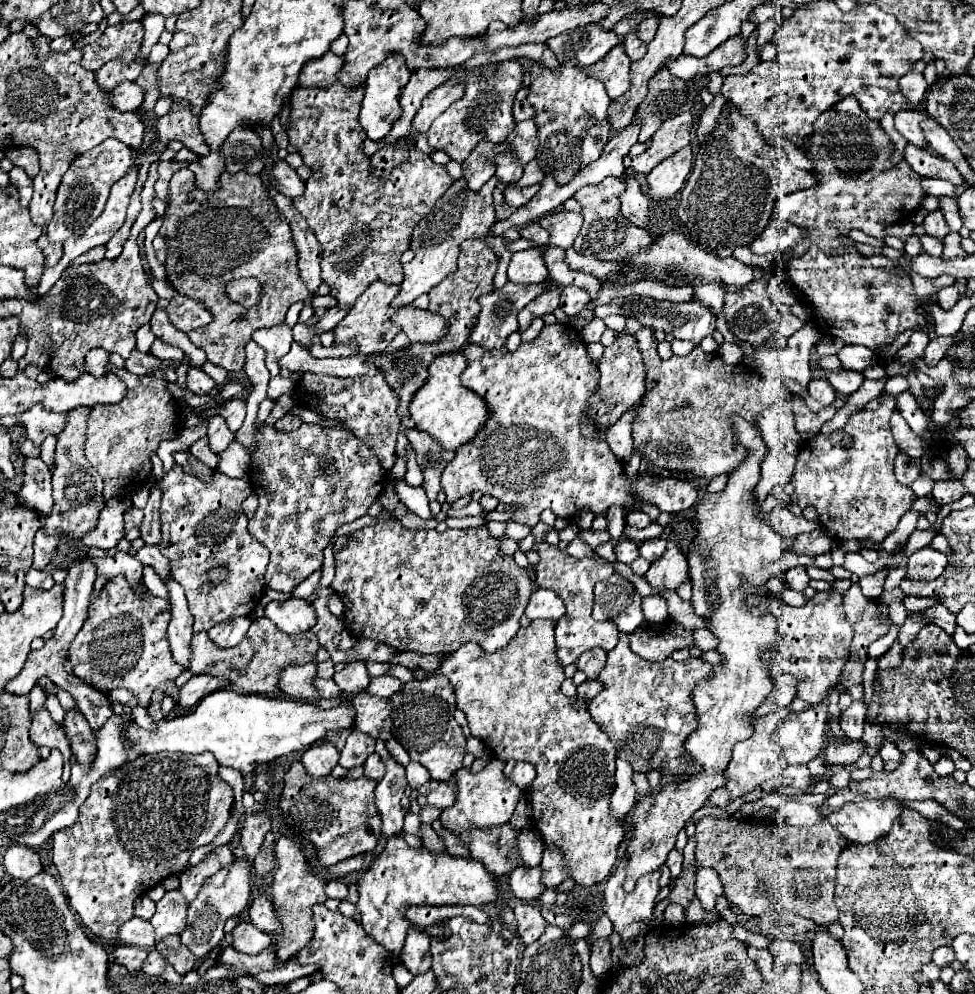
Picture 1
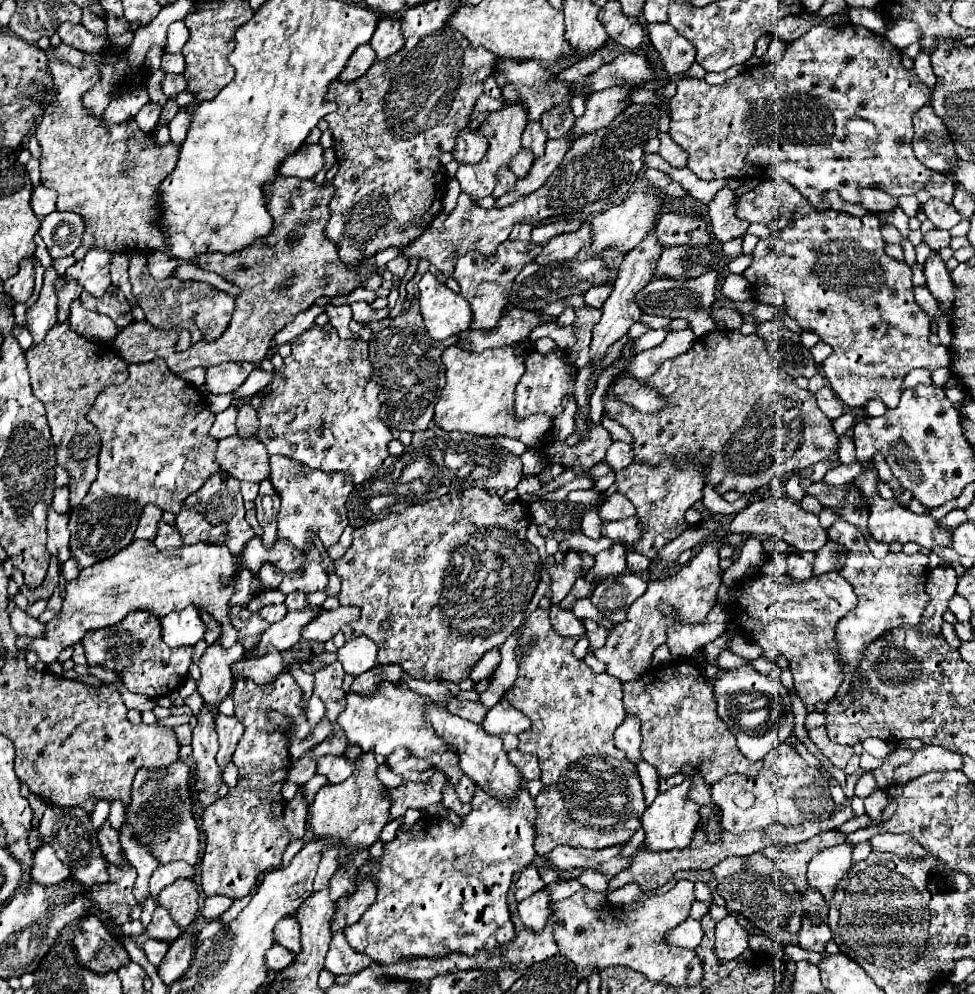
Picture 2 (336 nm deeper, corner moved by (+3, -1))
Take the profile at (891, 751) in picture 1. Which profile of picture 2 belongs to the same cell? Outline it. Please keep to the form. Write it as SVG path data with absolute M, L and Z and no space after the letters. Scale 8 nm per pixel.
M874 789L866 799L864 799L864 807L866 807L866 813L870 815L872 823L876 825L878 823L878 815L882 813L882 809L886 807L888 803L888 797L886 797L886 791L884 789Z

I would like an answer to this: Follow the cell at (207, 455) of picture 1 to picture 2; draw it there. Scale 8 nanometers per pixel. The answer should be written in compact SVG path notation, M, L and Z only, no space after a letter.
M226 437L218 441L216 461L222 471L234 475L238 481L260 483L270 475L266 447L254 437Z

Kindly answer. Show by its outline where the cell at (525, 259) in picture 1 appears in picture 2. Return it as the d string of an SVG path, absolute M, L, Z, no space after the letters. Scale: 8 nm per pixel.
M584 223L576 233L562 233L548 243L542 245L540 255L534 259L534 263L548 265L554 261L564 261L576 257L576 253L582 249L584 243L590 243L590 227Z

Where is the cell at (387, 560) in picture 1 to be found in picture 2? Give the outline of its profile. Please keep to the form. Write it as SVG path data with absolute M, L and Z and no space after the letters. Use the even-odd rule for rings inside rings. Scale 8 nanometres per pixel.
M470 487L466 491L454 491L450 495L444 495L440 499L432 499L426 501L422 505L412 505L402 513L392 513L382 521L376 523L366 523L362 527L354 529L354 541L348 547L346 555L334 561L336 567L336 575L340 577L340 605L356 605L360 607L362 615L358 621L346 623L342 627L342 633L346 639L352 637L360 637L366 635L370 637L376 645L378 645L378 663L398 663L404 671L408 671L408 675L412 675L414 679L422 679L422 681L432 681L432 679L442 679L442 681L452 681L458 683L460 679L466 679L470 675L470 669L476 665L476 661L490 649L500 647L524 621L524 613L530 605L530 599L536 591L536 585L540 581L540 571L542 571L542 561L538 555L538 549L528 543L526 539L526 529L530 525L530 513L522 503L504 503L498 495L488 495L488 491L478 489L478 487ZM384 619L392 621L392 629L388 633L382 633L380 629L380 621Z

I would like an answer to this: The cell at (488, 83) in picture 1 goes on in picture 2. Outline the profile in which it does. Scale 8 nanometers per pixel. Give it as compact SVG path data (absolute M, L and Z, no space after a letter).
M464 127L456 139L454 159L460 163L478 163L488 151L488 139L480 133L480 129Z

